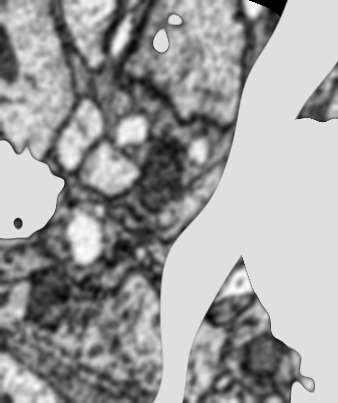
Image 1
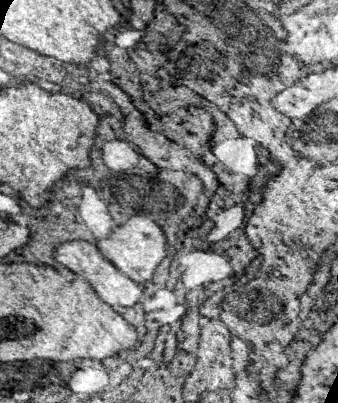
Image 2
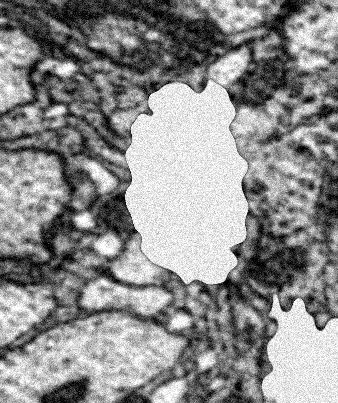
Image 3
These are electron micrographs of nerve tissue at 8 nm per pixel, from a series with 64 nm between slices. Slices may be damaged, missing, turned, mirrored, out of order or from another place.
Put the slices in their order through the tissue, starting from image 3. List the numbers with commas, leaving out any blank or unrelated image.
3, 2, 1

